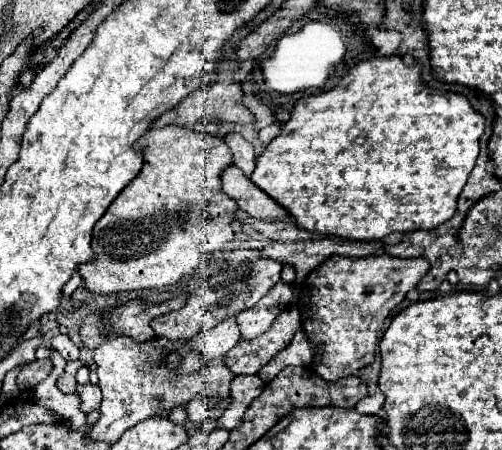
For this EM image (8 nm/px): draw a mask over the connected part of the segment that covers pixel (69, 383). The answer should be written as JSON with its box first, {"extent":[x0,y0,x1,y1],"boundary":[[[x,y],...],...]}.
{"extent":[57,360,85,394],"boundary":[[[83,360],[67,362],[65,372],[63,372],[63,374],[61,374],[61,378],[57,380],[57,388],[59,388],[63,394],[71,394],[71,392],[75,392],[75,388],[77,388],[75,374],[77,374],[77,370],[79,370],[81,366],[85,366],[85,362],[83,362]]]}

